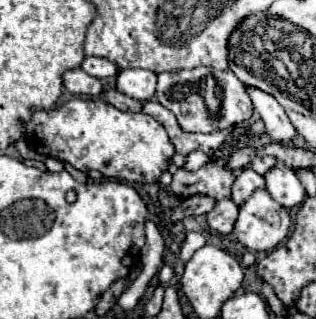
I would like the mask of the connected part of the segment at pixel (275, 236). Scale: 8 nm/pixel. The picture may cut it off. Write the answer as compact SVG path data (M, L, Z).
M255 190L239 208L233 236L253 252L271 252L289 234L289 210L277 204L267 190Z

